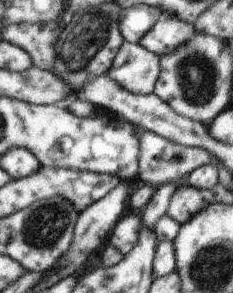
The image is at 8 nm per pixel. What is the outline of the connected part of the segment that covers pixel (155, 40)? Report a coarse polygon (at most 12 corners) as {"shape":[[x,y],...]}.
{"shape":[[160,20],[138,44],[162,58],[194,36],[192,24]]}

